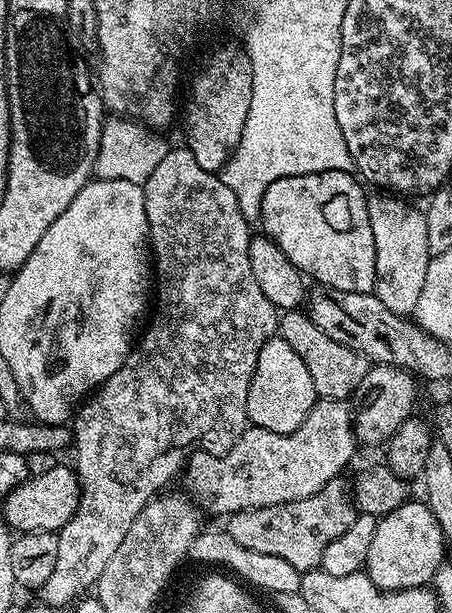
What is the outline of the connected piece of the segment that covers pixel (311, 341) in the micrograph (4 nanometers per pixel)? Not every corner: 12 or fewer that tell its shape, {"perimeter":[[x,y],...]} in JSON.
{"perimeter":[[280,311],[277,335],[305,362],[316,397],[350,401],[369,361],[306,311]]}

